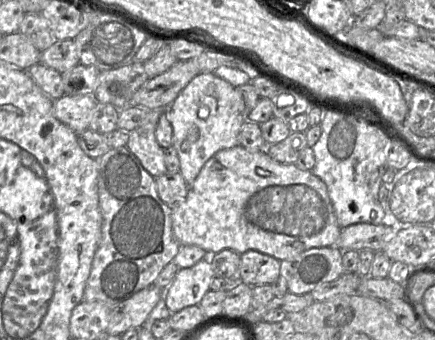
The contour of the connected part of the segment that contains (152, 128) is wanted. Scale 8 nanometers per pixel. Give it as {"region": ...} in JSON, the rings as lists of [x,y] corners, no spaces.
{"region":[[[148,110],[141,126],[129,132],[127,148],[138,158],[143,168],[153,177],[167,172],[164,150],[155,136],[156,126],[164,110]]]}

